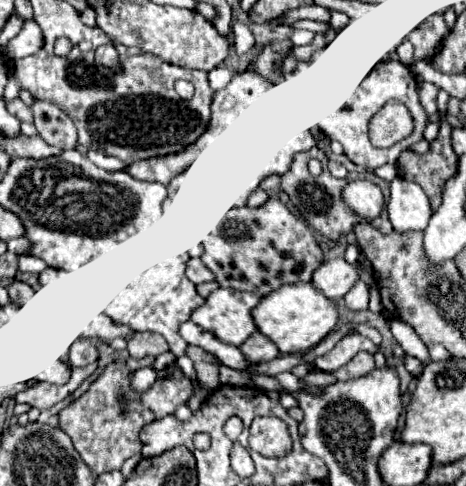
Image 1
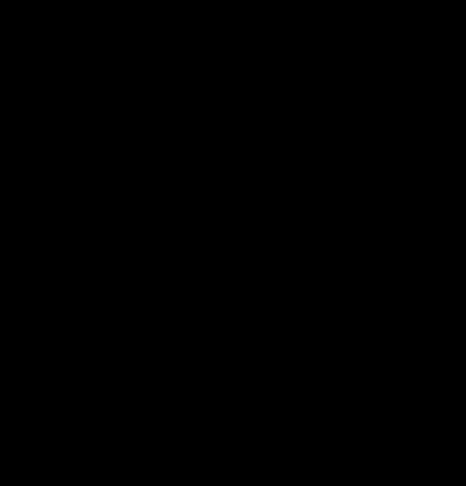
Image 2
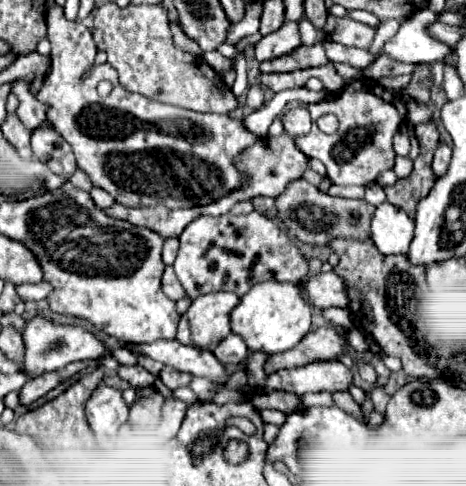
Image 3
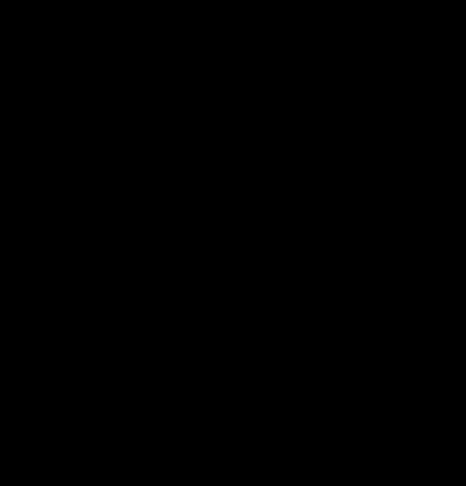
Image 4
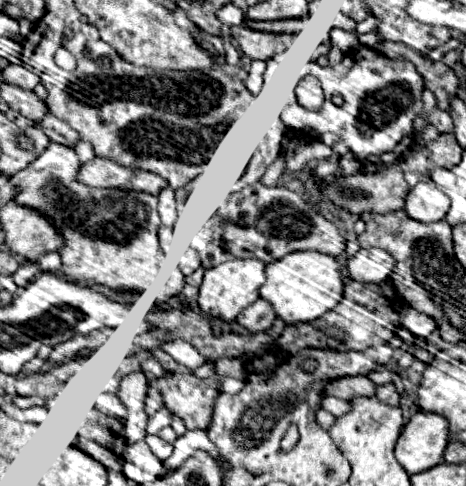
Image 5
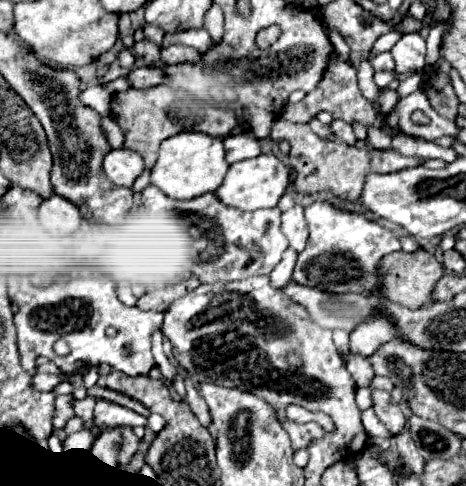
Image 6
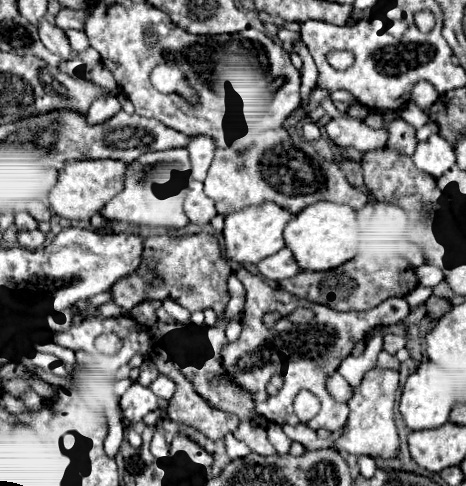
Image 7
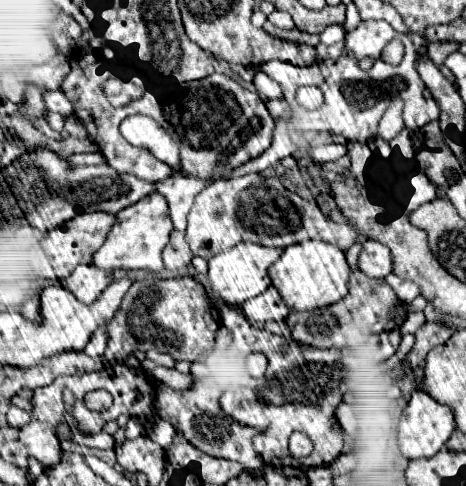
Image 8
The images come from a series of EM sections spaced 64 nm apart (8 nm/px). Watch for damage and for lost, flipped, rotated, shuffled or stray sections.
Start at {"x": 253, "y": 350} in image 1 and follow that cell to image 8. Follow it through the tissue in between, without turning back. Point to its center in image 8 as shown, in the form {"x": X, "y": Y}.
{"x": 269, "y": 307}

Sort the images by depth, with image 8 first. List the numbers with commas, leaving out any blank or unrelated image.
8, 7, 6, 5, 3, 1

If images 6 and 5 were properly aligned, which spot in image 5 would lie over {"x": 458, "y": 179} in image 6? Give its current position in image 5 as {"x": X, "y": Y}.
{"x": 28, "y": 340}

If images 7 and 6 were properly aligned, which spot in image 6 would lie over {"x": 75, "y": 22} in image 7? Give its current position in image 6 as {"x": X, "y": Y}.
{"x": 369, "y": 436}

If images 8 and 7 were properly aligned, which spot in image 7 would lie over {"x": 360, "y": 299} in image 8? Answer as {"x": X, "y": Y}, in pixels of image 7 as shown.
{"x": 377, "y": 263}

